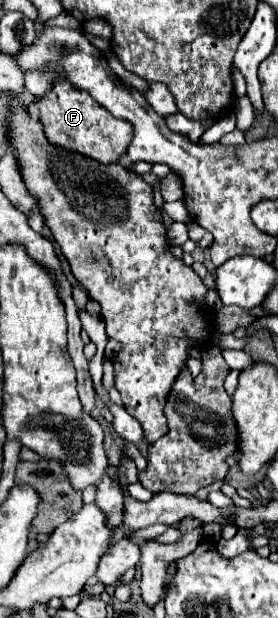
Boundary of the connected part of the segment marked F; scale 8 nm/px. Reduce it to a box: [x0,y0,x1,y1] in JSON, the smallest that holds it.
[36,80,132,164]

